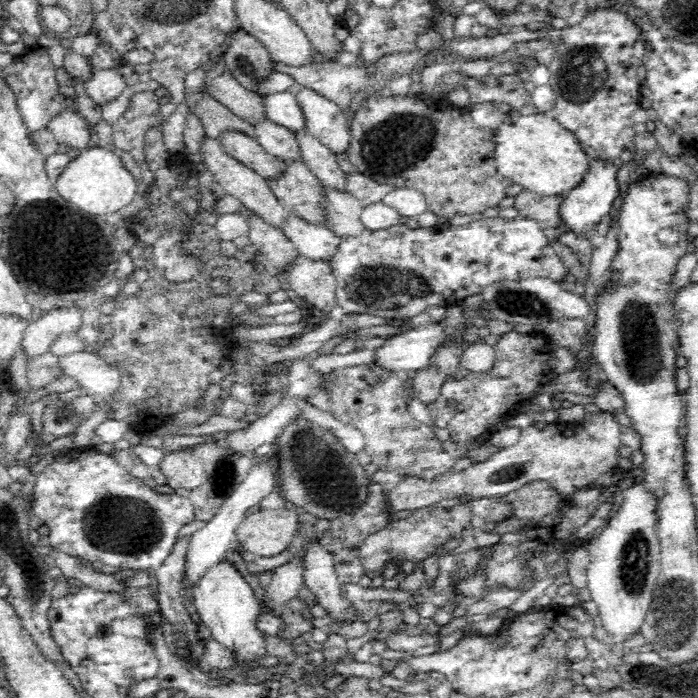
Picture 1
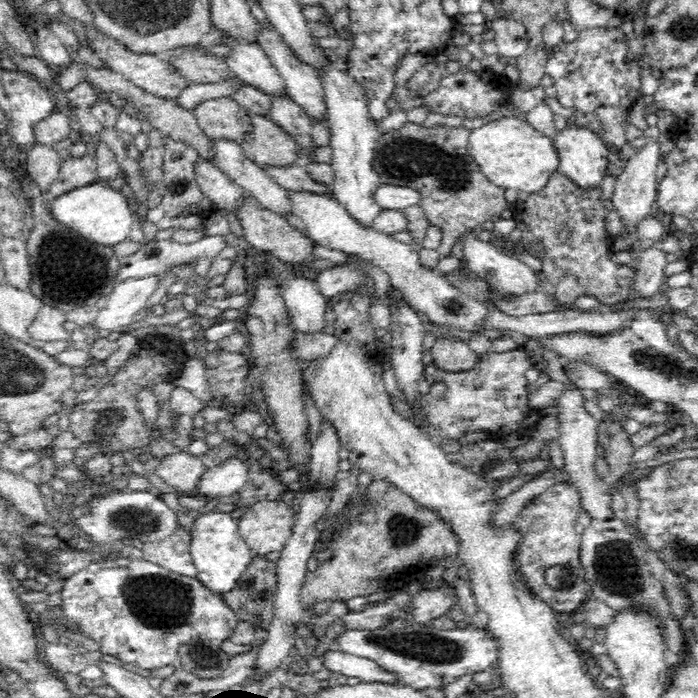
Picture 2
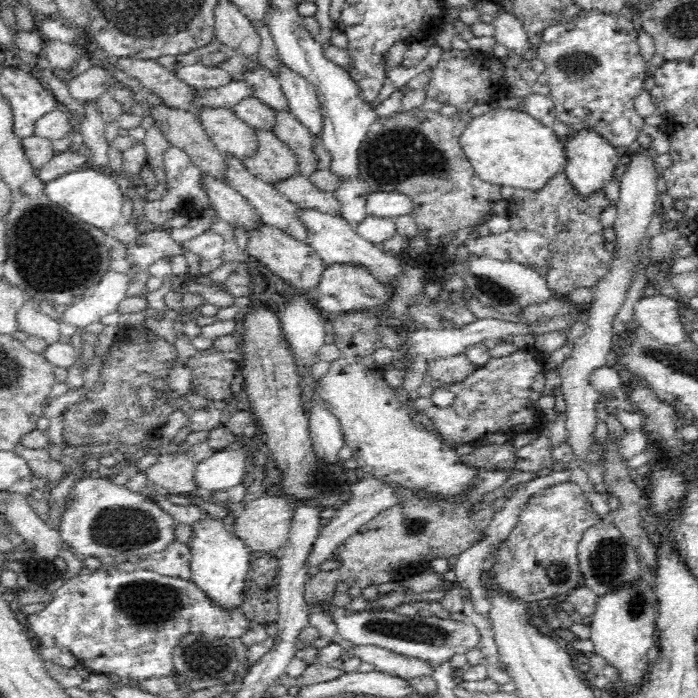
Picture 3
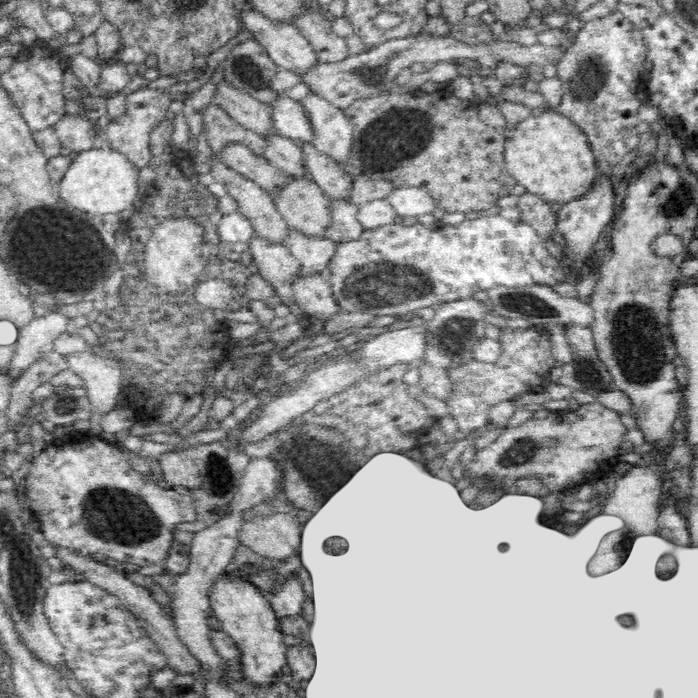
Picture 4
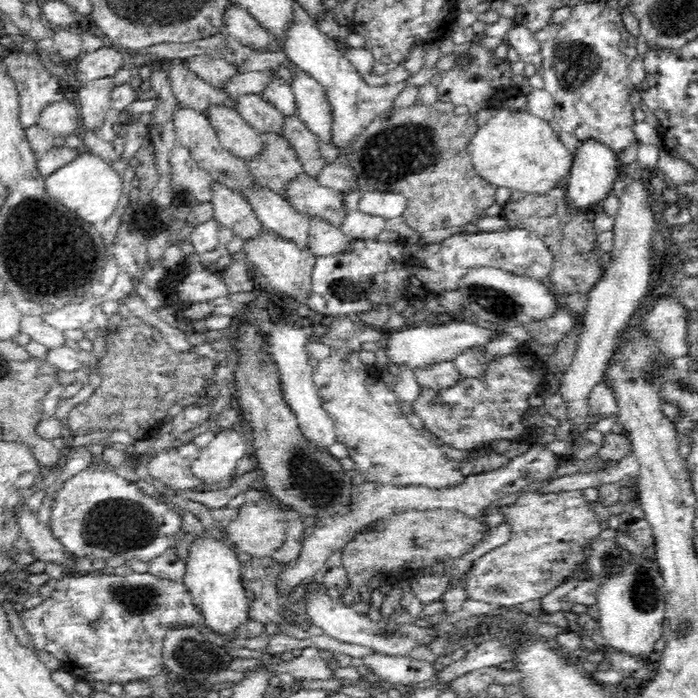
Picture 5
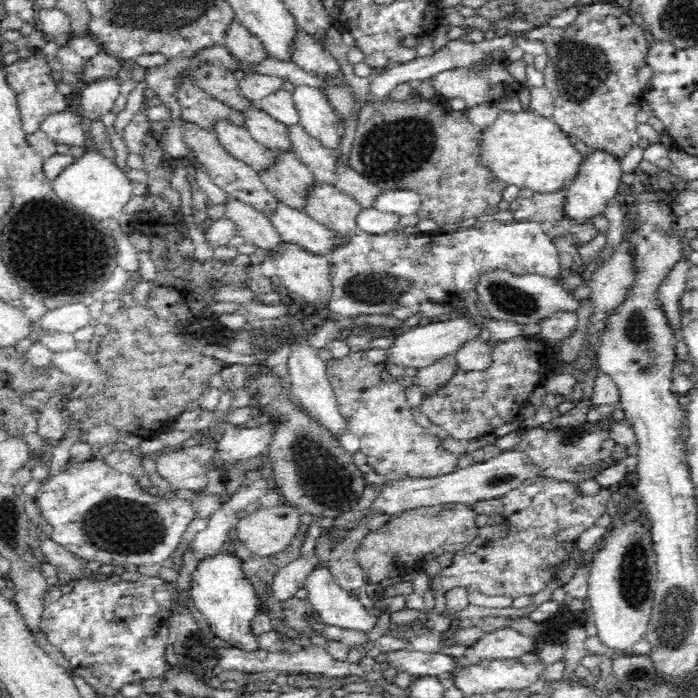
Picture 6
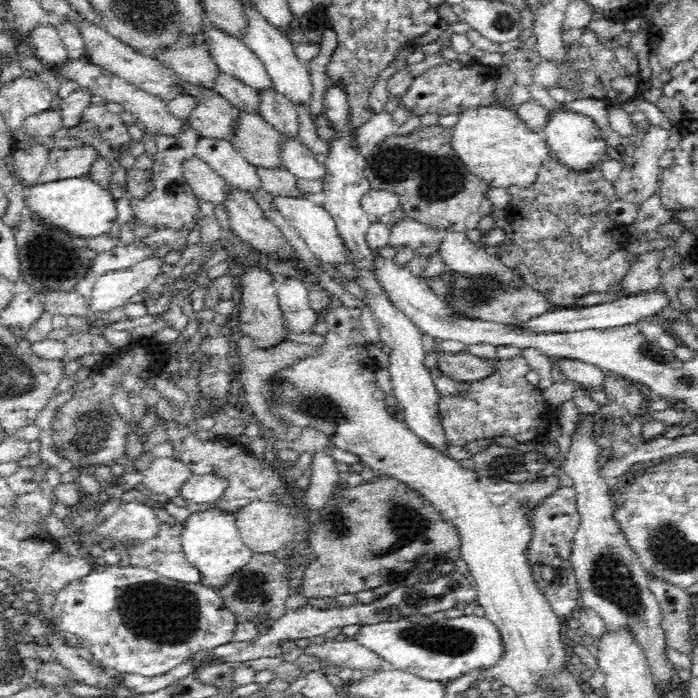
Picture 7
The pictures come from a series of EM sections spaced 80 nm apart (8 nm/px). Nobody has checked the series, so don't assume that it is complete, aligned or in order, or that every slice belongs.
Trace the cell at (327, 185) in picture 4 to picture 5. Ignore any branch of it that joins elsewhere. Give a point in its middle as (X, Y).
(306, 144)

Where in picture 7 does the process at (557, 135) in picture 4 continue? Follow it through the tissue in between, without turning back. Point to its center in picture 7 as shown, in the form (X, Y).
(493, 144)

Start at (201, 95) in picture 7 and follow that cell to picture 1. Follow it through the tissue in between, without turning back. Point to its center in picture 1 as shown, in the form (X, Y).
(239, 145)

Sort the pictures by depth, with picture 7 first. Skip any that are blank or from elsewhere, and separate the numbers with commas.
7, 2, 3, 5, 6, 1, 4

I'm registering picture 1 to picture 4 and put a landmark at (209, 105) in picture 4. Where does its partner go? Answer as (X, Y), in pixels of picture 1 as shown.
(210, 102)

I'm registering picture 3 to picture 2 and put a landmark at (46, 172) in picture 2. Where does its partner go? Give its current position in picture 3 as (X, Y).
(36, 161)

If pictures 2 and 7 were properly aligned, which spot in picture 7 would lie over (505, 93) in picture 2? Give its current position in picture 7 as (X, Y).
(496, 82)

